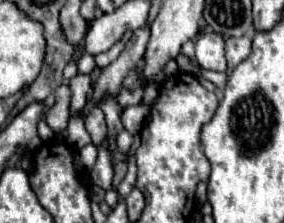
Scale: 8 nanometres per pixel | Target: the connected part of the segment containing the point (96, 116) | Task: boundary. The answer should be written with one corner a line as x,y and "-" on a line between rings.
94,106
94,108
90,110
90,114
86,116
86,130
88,130
88,134
92,136
92,142
94,142
96,146
104,140
108,128
106,128
104,112
100,110
100,106

